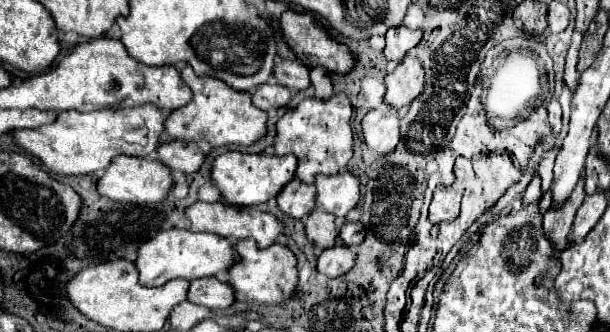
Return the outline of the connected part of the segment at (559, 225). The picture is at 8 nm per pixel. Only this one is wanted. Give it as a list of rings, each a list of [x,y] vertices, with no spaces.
[[[581,178],[579,186],[573,190],[569,200],[559,210],[547,210],[547,214],[543,216],[543,230],[547,238],[551,238],[551,244],[555,244],[555,254],[561,254],[563,248],[567,246],[573,218],[579,206],[583,204],[583,200],[585,200],[585,190],[583,190],[583,178]]]

